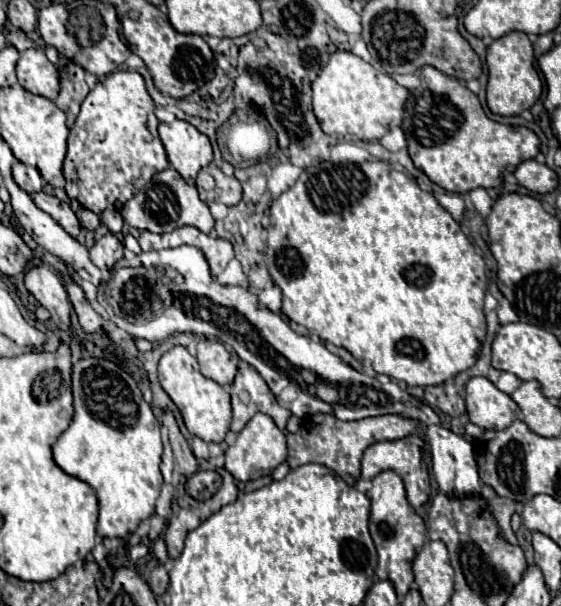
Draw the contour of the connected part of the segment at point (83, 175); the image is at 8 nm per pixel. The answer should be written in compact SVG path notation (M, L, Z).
M118 70L100 80L86 96L67 139L62 172L68 197L96 214L120 210L154 174L170 166L158 136L158 124L154 100L138 72Z

